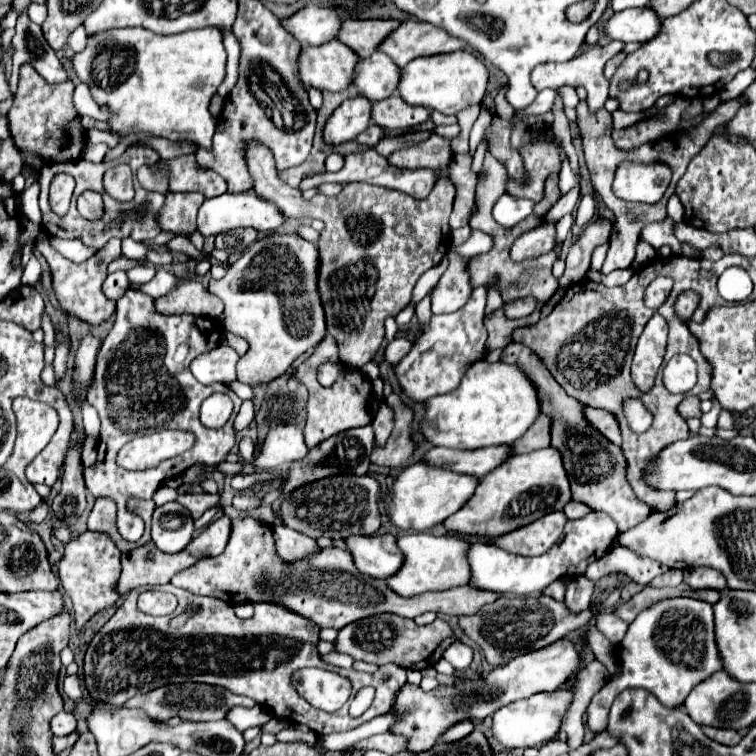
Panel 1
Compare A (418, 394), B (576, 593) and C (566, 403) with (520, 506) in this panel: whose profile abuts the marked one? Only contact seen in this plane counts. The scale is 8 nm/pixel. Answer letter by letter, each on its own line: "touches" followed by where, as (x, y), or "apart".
A: apart
B: apart
C: touches (565, 469)

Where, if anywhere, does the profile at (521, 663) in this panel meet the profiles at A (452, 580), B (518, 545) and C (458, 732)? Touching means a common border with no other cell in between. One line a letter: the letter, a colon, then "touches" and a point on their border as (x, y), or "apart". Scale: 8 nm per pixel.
A: apart
B: apart
C: touches (454, 724)

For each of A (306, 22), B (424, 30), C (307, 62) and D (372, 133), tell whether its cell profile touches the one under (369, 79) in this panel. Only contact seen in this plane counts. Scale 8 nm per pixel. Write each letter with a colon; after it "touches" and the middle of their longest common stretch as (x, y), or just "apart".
A: apart
B: touches (390, 57)
C: touches (355, 73)
D: apart

